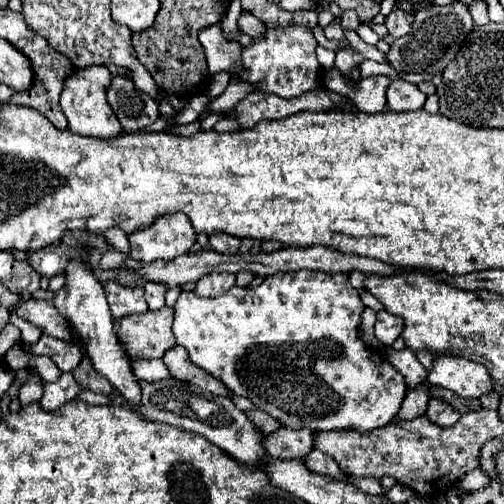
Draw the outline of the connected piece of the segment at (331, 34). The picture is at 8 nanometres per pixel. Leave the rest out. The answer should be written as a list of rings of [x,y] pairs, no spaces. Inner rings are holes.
[[[334,18],[334,20],[330,22],[330,26],[324,28],[324,34],[326,34],[328,40],[340,40],[340,38],[344,38],[342,26],[340,26],[340,18]]]

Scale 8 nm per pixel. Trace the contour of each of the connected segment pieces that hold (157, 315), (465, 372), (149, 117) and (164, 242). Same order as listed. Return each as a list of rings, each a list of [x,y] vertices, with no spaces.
[[[168,306],[134,314],[120,320],[118,338],[128,342],[128,350],[132,350],[130,358],[162,358],[168,349],[176,346],[172,322],[174,310]]]
[[[452,354],[434,356],[434,364],[426,374],[426,382],[436,388],[446,388],[462,398],[480,398],[492,390],[492,378],[484,366],[456,358]]]
[[[114,76],[106,90],[108,104],[118,116],[126,132],[136,132],[150,126],[158,116],[158,104],[148,98],[148,94],[136,90],[134,82],[126,76]]]
[[[180,212],[156,218],[146,228],[128,234],[130,256],[142,262],[172,260],[186,254],[196,244],[196,232],[188,218]]]

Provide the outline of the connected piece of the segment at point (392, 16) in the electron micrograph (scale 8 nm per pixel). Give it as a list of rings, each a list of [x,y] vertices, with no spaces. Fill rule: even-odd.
[[[394,8],[394,10],[388,14],[386,24],[384,24],[384,26],[388,28],[388,34],[394,36],[394,38],[400,38],[400,36],[408,34],[408,30],[410,30],[410,26],[412,26],[412,22],[414,22],[412,16],[414,16],[412,12],[404,12],[404,10],[400,10],[400,8]]]

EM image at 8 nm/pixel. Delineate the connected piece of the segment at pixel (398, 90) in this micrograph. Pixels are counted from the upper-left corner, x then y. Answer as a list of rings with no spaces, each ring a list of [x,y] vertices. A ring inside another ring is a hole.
[[[394,80],[388,88],[388,108],[394,112],[410,112],[420,110],[426,102],[426,94],[418,90],[416,84],[408,84],[404,80]]]

